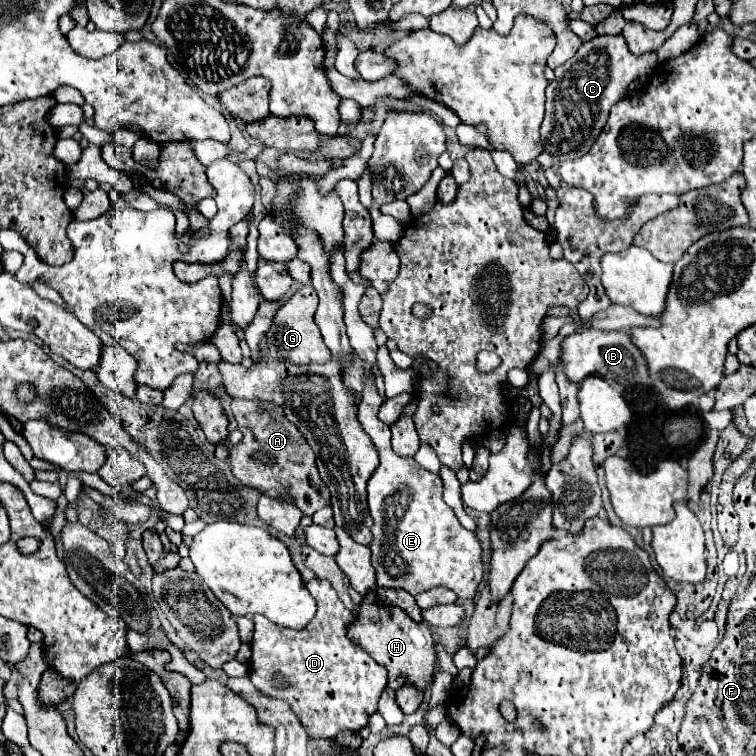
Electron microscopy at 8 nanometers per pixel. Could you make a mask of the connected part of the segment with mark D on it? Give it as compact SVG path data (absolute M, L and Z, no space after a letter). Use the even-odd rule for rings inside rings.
M313 578L307 582L307 590L317 600L317 612L313 620L301 630L291 630L279 624L271 624L271 620L261 614L253 616L255 630L251 640L253 656L251 656L249 678L263 694L287 700L309 736L327 736L329 740L333 740L339 730L357 732L367 726L369 716L377 712L377 700L387 686L387 670L379 666L371 656L367 656L367 652L353 646L353 642L347 638L347 624L353 620L353 612L349 612L343 606L333 586L327 580ZM279 676L287 682L287 686L277 686Z

